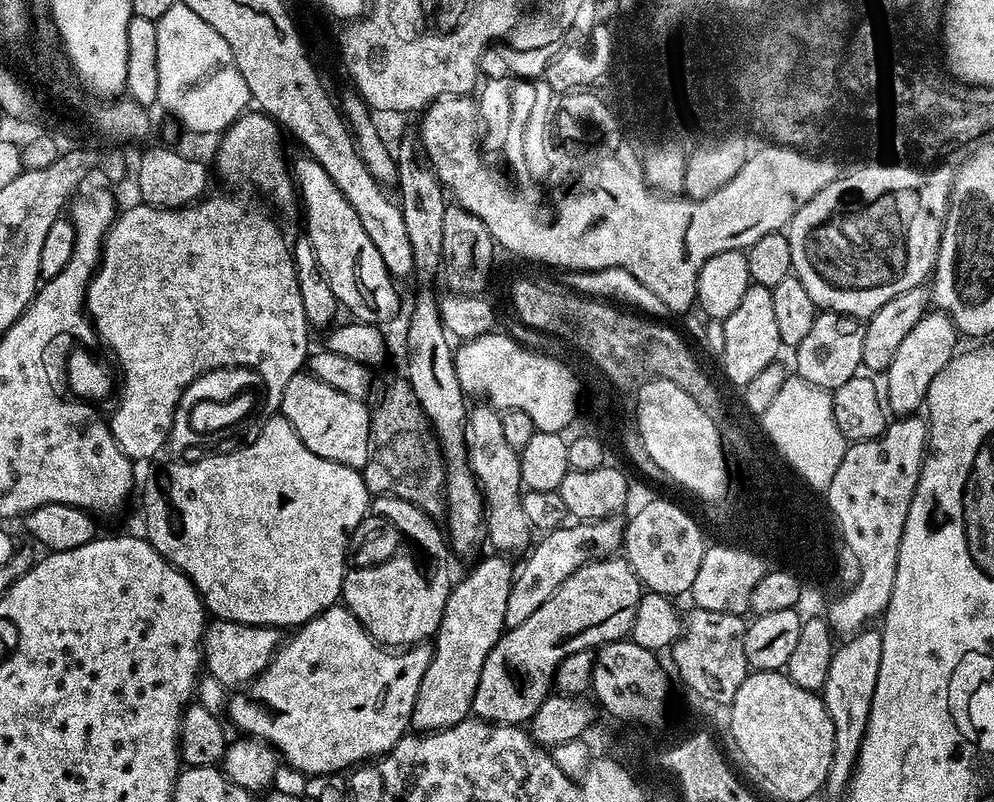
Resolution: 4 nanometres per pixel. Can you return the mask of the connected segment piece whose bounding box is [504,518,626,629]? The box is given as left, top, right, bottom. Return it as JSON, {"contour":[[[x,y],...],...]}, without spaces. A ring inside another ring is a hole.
{"contour":[[[609,518],[576,522],[571,526],[573,528],[561,526],[553,532],[543,533],[523,557],[524,565],[521,568],[519,565],[512,578],[510,598],[506,602],[505,629],[522,626],[522,622],[526,622],[526,618],[530,618],[530,614],[534,614],[534,610],[538,610],[538,606],[542,606],[542,602],[546,602],[546,598],[550,598],[550,594],[554,594],[554,590],[570,578],[570,574],[574,574],[574,570],[595,560],[611,557],[615,553],[612,551],[621,547],[626,524],[623,519]]]}

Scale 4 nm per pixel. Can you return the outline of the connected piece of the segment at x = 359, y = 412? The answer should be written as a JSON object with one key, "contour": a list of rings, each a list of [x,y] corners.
{"contour":[[[301,370],[286,382],[278,412],[290,422],[293,433],[316,459],[357,470],[364,470],[370,464],[370,408],[365,401],[349,398],[334,390],[334,386],[326,386],[326,382],[318,382]]]}

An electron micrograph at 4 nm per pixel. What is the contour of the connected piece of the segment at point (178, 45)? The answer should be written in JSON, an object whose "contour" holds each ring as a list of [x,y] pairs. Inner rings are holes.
{"contour":[[[178,2],[174,6],[170,6],[170,10],[166,10],[166,14],[162,14],[162,18],[156,21],[156,29],[158,30],[158,104],[164,107],[182,127],[188,132],[197,132],[200,136],[212,136],[223,134],[229,126],[249,111],[252,104],[252,95],[246,86],[246,78],[242,78],[242,70],[238,70],[238,62],[234,62],[234,54],[230,54],[230,46],[226,42],[226,38],[222,38],[222,34],[218,34],[218,30],[214,30],[214,26],[206,26],[206,22],[202,22],[202,18],[198,18],[198,14],[194,14],[194,10],[190,10],[190,6],[186,6],[182,2]]]}

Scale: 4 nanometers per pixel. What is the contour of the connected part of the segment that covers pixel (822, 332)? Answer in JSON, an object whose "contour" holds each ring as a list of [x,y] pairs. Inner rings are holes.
{"contour":[[[821,311],[810,326],[810,332],[806,334],[799,346],[794,350],[796,356],[795,373],[808,383],[833,390],[849,382],[861,371],[864,359],[862,358],[862,342],[864,341],[864,324],[857,317],[844,316],[840,312]]]}

